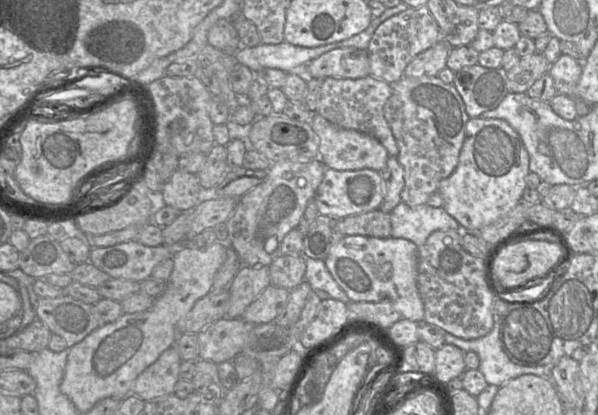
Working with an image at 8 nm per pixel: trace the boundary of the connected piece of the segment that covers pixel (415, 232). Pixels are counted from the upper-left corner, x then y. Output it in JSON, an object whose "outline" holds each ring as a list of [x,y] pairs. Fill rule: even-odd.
{"outline":[[[401,201],[390,216],[391,237],[407,239],[417,247],[421,247],[435,231],[460,229],[460,224],[443,207],[427,204],[409,206]]]}

